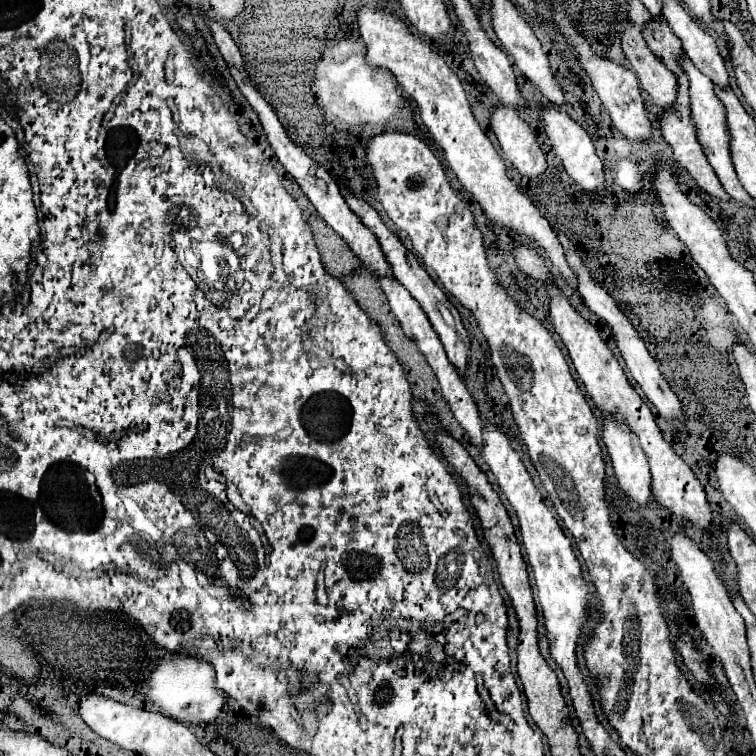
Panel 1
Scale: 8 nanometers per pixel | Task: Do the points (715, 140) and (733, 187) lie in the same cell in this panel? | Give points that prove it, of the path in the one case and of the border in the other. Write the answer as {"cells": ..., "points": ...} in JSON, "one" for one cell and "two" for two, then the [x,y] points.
{"cells":"one","points":[[722,164]]}

